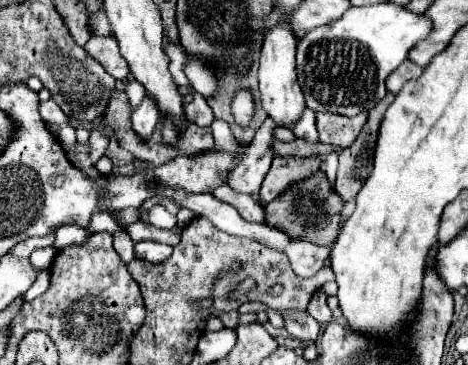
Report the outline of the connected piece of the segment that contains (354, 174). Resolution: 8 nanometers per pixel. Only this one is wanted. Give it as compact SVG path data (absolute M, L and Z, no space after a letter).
M388 93L384 97L384 101L380 101L380 105L376 105L370 111L368 121L366 121L362 133L356 137L356 141L348 149L342 149L340 155L338 155L340 165L338 165L338 171L336 171L334 189L342 197L342 203L348 203L350 199L354 199L356 193L360 191L360 187L364 185L364 181L370 175L380 119L382 119L388 103L392 103L392 101L394 101L394 95Z

